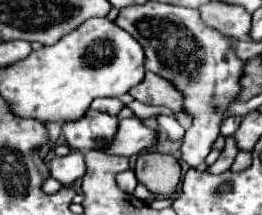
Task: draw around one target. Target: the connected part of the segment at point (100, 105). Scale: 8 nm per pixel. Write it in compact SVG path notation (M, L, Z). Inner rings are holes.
M104 97L104 99L94 99L94 103L90 107L96 111L102 111L102 113L108 113L108 115L118 115L124 105L116 97Z

